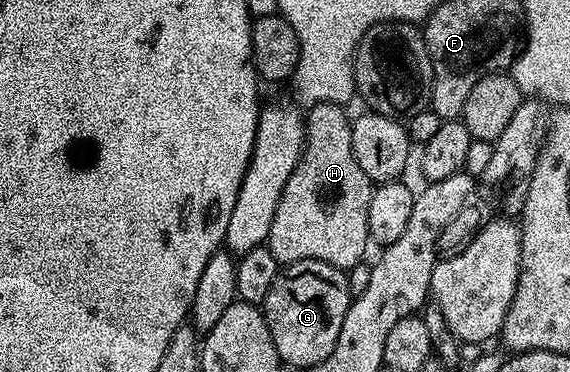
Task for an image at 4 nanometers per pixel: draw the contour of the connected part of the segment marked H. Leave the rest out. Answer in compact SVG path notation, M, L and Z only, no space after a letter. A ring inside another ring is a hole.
M316 103L306 112L303 152L297 161L297 169L293 169L293 177L285 181L285 193L281 193L281 201L277 201L277 213L273 213L273 229L269 229L265 244L281 265L302 259L320 259L334 267L350 269L364 262L363 254L369 248L367 230L373 184L365 169L357 165L357 157L353 157L353 119L343 111L346 110L337 103Z

